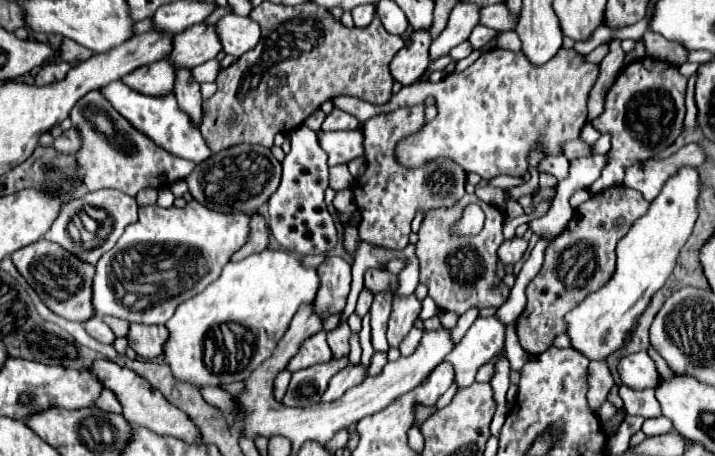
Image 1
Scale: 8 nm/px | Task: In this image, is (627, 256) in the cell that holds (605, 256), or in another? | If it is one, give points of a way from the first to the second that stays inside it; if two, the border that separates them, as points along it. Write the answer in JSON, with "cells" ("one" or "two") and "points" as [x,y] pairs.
{"cells":"two","points":[[579,304],[590,293],[601,289],[612,278],[617,265],[617,244],[628,233],[632,223],[635,223],[636,219],[646,214],[649,206]]}

